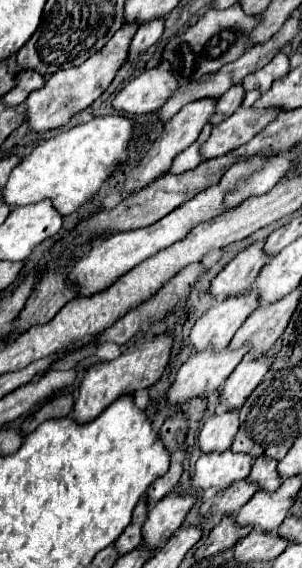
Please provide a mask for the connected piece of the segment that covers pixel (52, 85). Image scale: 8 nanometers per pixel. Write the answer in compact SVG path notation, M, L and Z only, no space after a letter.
M124 23L124 27L120 27L114 33L114 37L98 53L88 57L82 65L56 71L54 75L50 75L50 79L46 81L46 85L42 89L30 93L30 97L24 103L26 105L26 119L28 119L30 127L34 131L56 129L56 127L66 125L72 115L90 107L108 89L114 75L122 69L122 65L128 57L128 47L130 47L130 41L132 41L136 29L138 29L138 23Z

